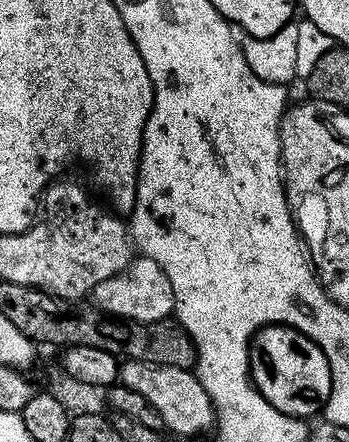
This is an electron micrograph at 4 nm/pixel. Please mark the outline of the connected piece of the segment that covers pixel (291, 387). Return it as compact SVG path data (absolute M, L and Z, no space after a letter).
M266 325L256 333L249 347L249 372L252 374L254 386L262 393L263 399L267 399L272 407L287 416L312 419L311 417L316 413L320 414L325 404L329 402L333 380L323 351L306 333L301 333L289 325Z

